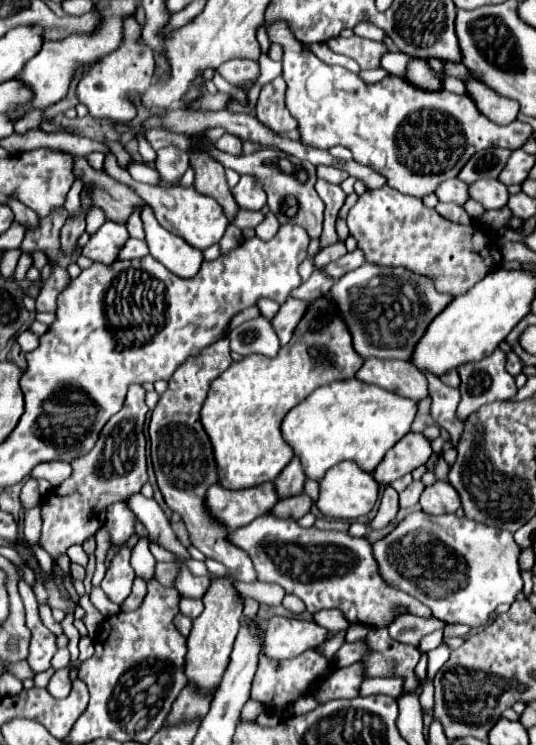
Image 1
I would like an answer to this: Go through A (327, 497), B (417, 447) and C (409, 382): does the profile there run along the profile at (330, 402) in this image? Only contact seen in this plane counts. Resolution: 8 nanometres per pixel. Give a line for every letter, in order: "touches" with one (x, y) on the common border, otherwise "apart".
A: touches (346, 460)
B: touches (388, 450)
C: touches (385, 389)

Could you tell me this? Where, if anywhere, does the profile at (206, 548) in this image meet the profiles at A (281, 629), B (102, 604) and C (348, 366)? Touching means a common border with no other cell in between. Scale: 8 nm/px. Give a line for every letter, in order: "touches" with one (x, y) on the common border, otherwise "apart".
A: apart
B: apart
C: touches (202, 425)

